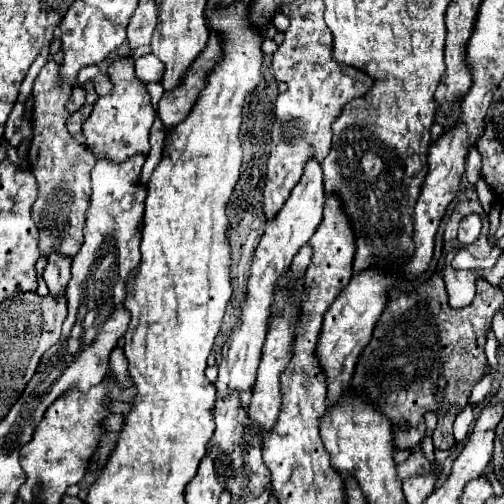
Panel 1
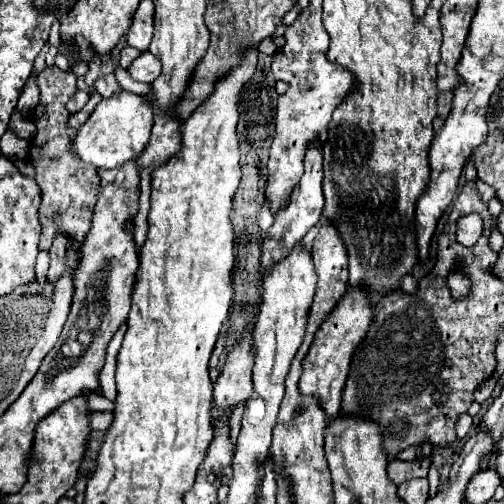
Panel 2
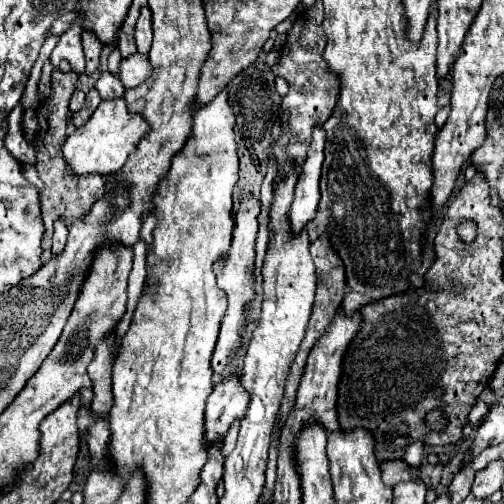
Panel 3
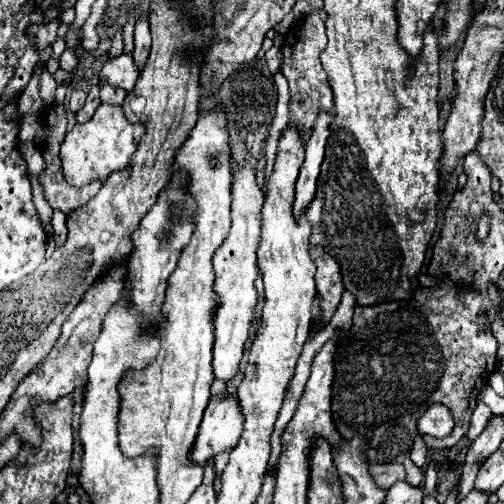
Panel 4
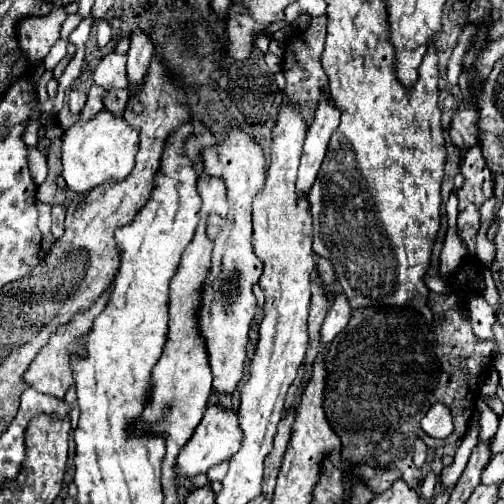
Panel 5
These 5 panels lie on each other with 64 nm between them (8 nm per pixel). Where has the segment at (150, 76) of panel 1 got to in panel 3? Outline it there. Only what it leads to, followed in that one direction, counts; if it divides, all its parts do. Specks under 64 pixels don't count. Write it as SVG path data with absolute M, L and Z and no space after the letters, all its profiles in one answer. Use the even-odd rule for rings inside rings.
M132 54L120 62L120 70L118 70L116 78L120 80L120 84L124 88L134 88L148 78L150 70L152 70L152 66L148 62L148 56Z

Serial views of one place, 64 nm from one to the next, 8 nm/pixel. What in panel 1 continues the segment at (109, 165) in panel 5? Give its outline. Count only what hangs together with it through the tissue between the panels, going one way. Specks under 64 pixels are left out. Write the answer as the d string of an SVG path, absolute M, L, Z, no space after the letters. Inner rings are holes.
M126 58L116 60L108 68L108 76L114 82L114 90L94 104L92 114L82 124L86 148L96 156L96 160L106 158L110 162L124 162L134 154L148 154L148 134L154 124L154 108L150 102L150 94L146 92L144 84L134 76L134 64Z

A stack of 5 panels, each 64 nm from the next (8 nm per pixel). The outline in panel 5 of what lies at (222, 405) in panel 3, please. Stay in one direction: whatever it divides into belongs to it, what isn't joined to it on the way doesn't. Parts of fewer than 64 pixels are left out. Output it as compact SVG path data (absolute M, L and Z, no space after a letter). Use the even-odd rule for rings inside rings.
M208 406L204 412L202 422L198 424L196 432L188 440L188 444L180 450L176 458L176 480L184 484L192 484L192 480L200 474L208 474L212 466L218 466L234 456L236 450L240 450L240 440L242 440L242 430L238 426L238 416L234 410L224 410L222 406Z

